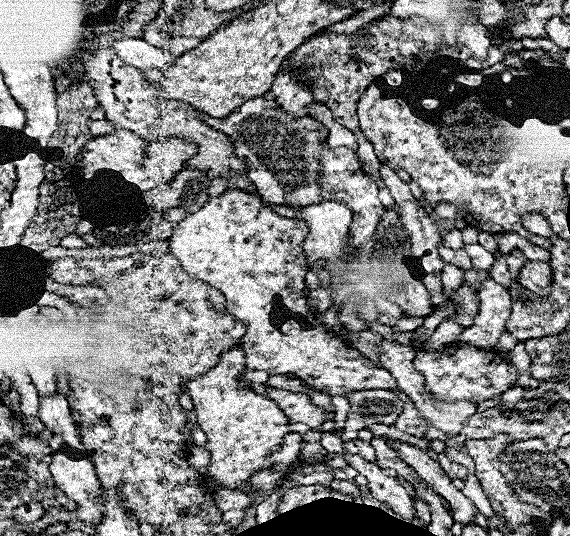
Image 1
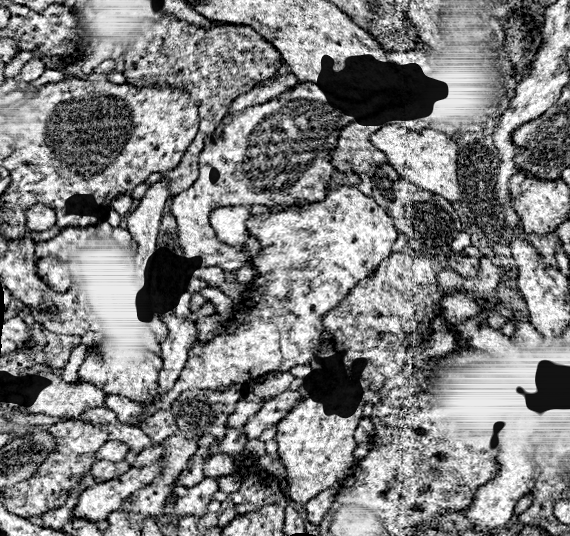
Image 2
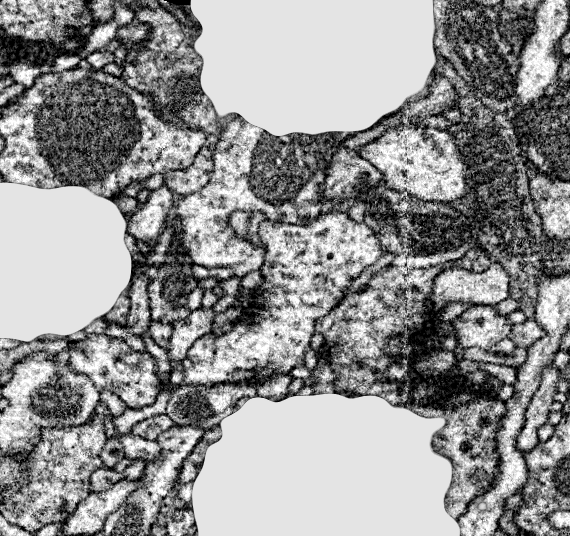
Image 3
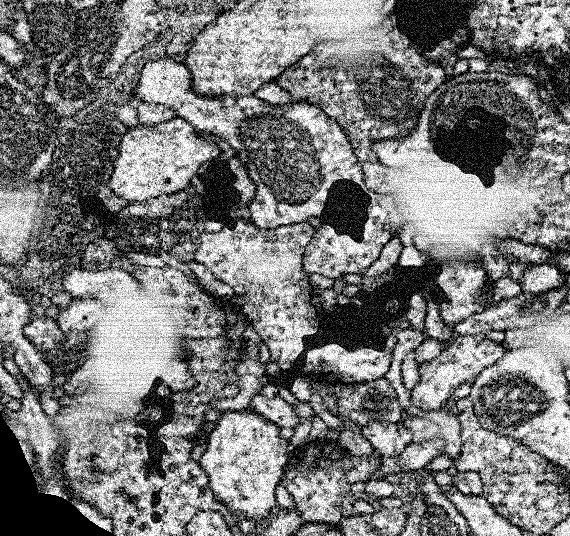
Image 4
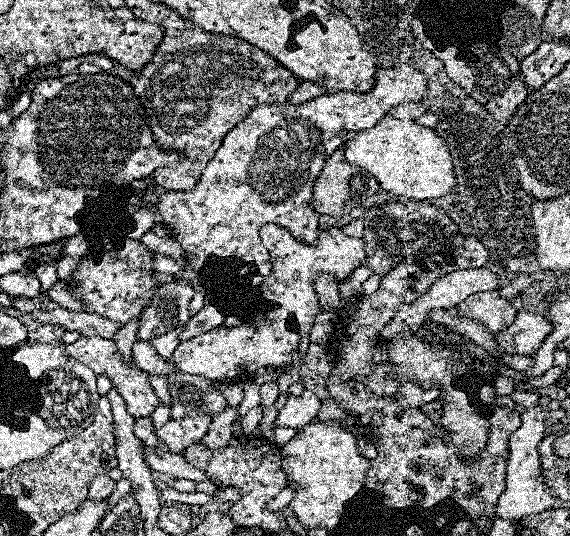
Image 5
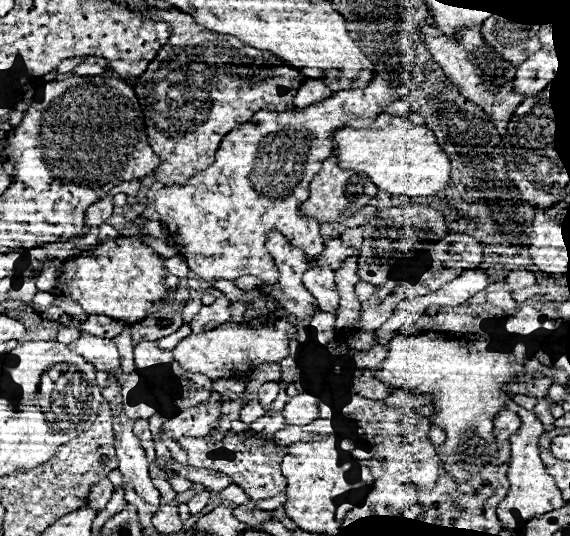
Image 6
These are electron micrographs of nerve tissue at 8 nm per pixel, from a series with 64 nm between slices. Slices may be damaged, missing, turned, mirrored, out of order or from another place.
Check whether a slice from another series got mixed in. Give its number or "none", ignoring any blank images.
none

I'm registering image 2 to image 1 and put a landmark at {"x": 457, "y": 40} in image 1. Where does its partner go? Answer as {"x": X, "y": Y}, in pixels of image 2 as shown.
{"x": 109, "y": 47}

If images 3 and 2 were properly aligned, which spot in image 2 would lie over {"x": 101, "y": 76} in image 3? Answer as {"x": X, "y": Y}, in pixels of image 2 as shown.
{"x": 103, "y": 85}

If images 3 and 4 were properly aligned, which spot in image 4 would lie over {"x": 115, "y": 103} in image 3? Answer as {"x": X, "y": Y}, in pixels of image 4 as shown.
{"x": 454, "y": 103}

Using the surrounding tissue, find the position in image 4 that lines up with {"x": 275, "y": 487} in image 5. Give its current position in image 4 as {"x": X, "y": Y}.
{"x": 294, "y": 487}

